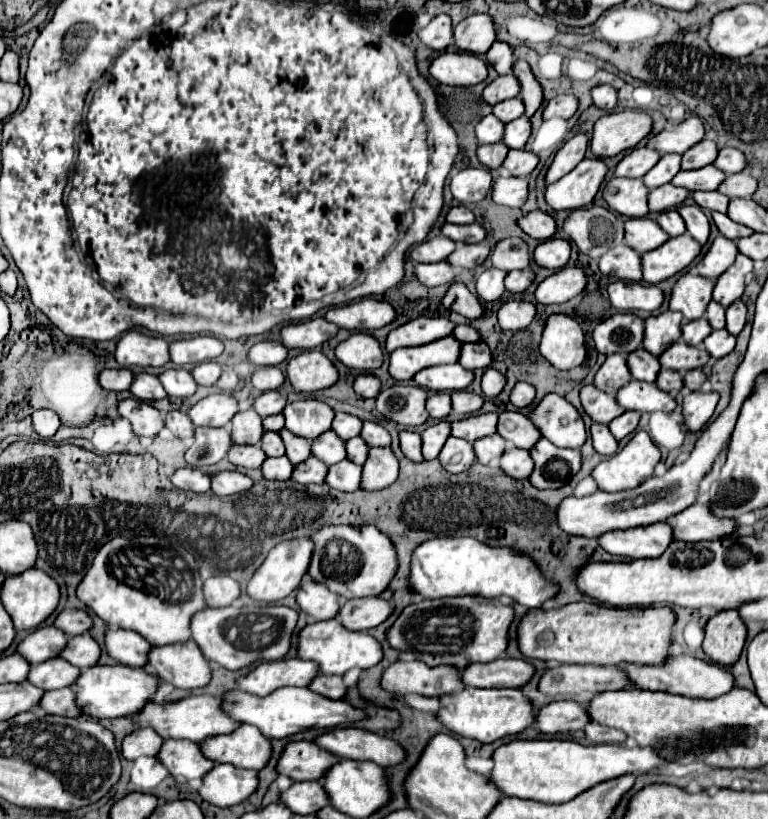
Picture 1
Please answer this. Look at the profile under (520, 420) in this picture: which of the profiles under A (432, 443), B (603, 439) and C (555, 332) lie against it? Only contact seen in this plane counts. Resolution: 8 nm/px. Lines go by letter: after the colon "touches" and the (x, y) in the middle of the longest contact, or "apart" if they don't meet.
A: apart
B: apart
C: apart

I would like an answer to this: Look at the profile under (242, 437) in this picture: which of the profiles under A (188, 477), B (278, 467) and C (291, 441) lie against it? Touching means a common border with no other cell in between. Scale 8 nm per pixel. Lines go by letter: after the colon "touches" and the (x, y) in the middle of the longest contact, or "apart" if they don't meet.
A: apart
B: apart
C: apart

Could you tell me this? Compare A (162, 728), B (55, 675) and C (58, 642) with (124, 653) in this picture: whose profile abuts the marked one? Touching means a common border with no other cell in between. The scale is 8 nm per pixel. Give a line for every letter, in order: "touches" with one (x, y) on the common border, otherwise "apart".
A: apart
B: apart
C: apart

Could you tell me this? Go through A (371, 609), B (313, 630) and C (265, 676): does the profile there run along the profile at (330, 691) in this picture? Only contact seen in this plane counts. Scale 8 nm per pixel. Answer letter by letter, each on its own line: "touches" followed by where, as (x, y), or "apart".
A: apart
B: touches (330, 675)
C: touches (312, 677)

